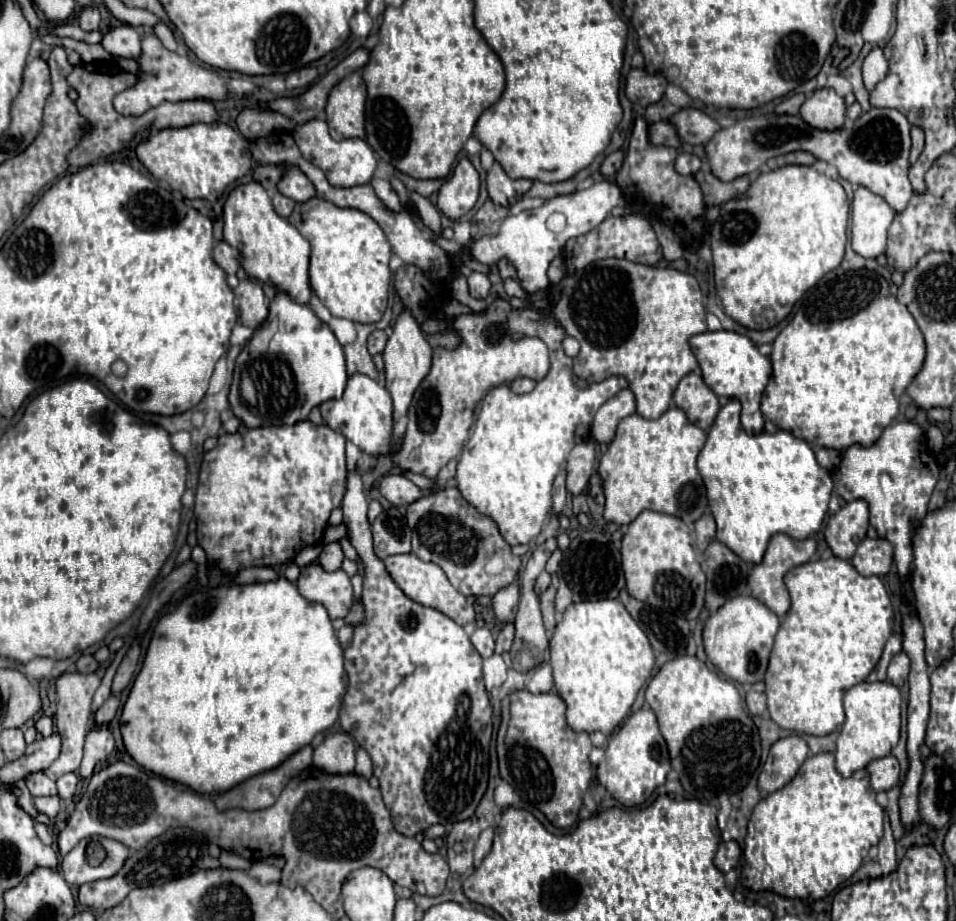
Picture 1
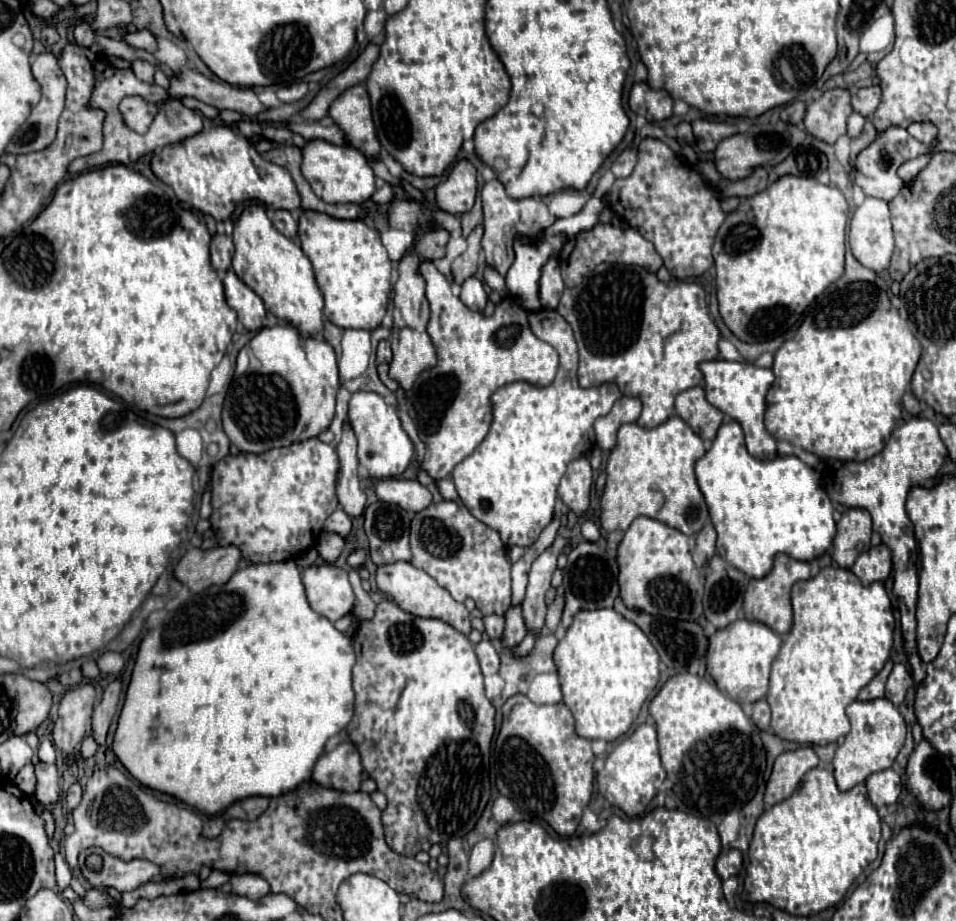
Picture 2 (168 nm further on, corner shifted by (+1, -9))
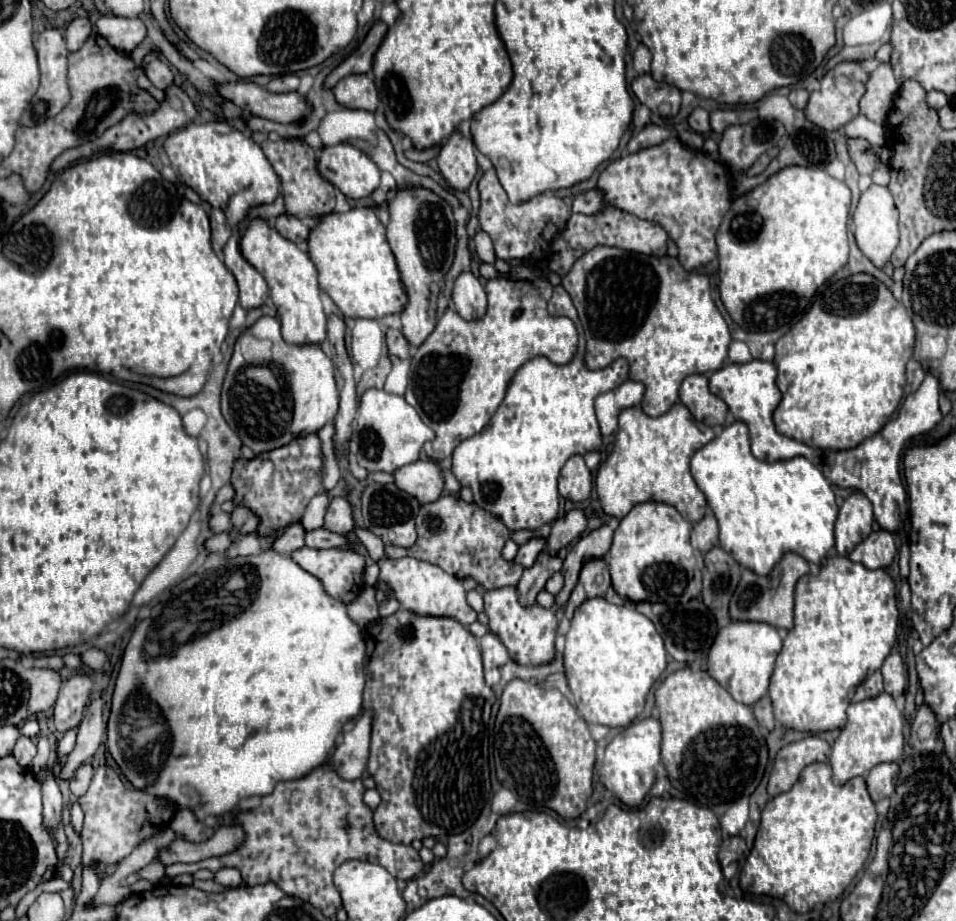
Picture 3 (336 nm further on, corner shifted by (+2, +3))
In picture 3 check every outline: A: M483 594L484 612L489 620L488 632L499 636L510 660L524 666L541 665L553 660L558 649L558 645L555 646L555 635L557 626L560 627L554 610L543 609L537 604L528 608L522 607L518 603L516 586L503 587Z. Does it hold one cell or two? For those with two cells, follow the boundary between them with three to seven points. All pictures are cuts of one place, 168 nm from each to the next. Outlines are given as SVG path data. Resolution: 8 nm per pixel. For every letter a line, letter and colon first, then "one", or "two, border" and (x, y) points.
A: one

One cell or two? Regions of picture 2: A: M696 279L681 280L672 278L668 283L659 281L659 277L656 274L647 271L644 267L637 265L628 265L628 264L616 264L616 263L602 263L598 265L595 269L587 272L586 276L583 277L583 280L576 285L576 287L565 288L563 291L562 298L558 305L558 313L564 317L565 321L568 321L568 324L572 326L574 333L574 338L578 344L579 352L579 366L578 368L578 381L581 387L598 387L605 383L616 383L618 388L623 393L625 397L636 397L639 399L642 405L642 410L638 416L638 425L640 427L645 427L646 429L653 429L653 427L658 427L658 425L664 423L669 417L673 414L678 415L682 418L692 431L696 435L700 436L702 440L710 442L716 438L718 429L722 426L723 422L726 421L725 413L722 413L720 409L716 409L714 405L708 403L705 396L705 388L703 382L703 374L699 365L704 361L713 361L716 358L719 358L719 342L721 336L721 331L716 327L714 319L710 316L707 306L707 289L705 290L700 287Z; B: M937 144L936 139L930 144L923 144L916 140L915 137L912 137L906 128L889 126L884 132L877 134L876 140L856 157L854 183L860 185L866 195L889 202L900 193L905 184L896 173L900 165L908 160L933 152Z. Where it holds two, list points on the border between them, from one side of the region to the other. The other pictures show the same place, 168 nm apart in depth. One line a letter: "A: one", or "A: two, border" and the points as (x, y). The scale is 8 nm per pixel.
A: two, border (703, 385), (690, 386), (683, 390), (674, 399), (675, 413)
B: one

